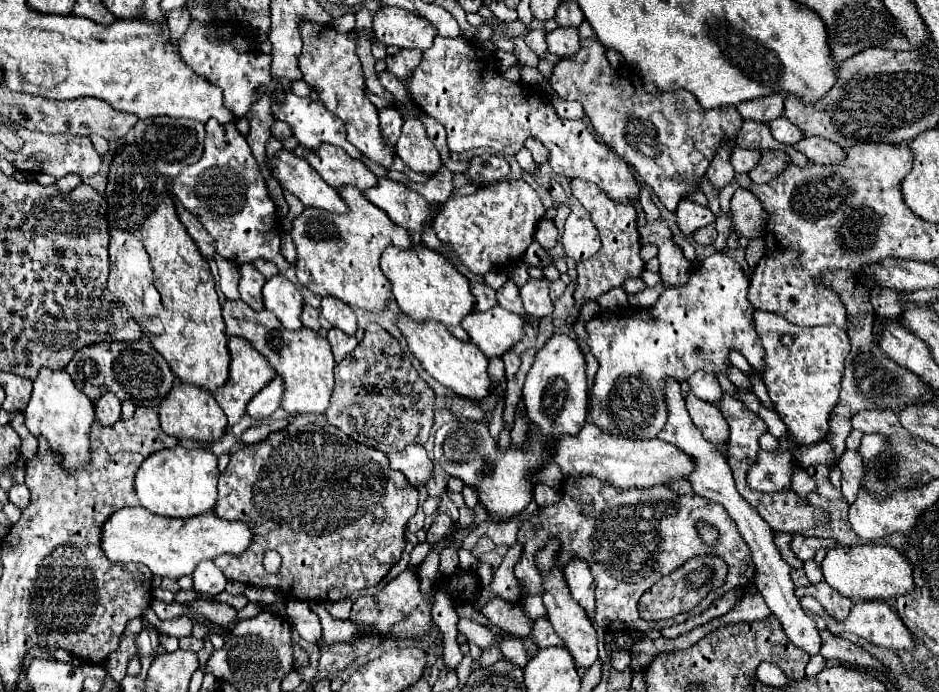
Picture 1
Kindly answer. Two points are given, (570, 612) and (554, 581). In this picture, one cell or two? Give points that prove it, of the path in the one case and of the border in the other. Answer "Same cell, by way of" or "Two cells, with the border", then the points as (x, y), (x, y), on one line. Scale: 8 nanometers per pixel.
Same cell, by way of (559, 597)

